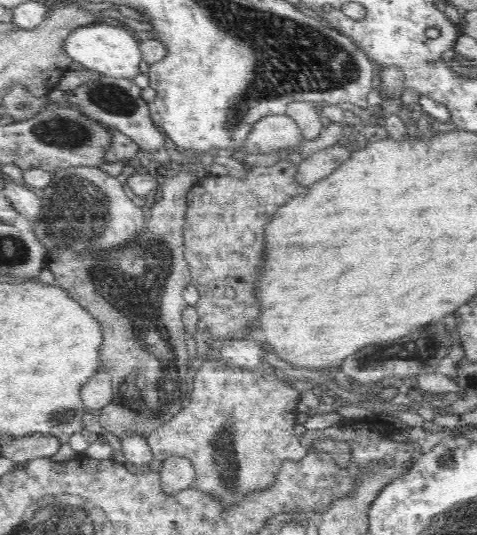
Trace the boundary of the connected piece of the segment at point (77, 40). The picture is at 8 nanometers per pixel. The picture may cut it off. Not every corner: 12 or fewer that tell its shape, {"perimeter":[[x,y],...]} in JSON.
{"perimeter":[[91,23],[67,35],[73,61],[133,79],[140,43],[123,27]]}

